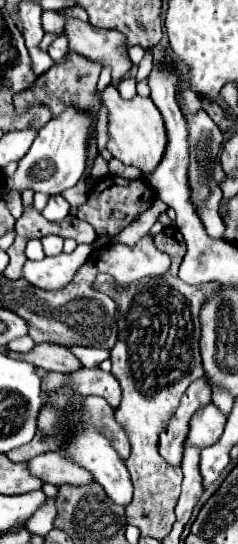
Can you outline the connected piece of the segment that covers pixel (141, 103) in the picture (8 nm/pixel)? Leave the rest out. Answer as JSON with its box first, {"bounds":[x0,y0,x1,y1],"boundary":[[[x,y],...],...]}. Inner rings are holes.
{"bounds":[99,85,167,175],"boundary":[[[107,85],[99,97],[105,101],[105,105],[109,109],[107,149],[121,163],[137,167],[143,175],[151,175],[157,169],[159,161],[163,159],[165,145],[167,145],[167,131],[163,129],[163,117],[159,115],[159,109],[155,109],[155,103],[149,97],[137,95],[129,101],[123,99],[115,85]]]}

